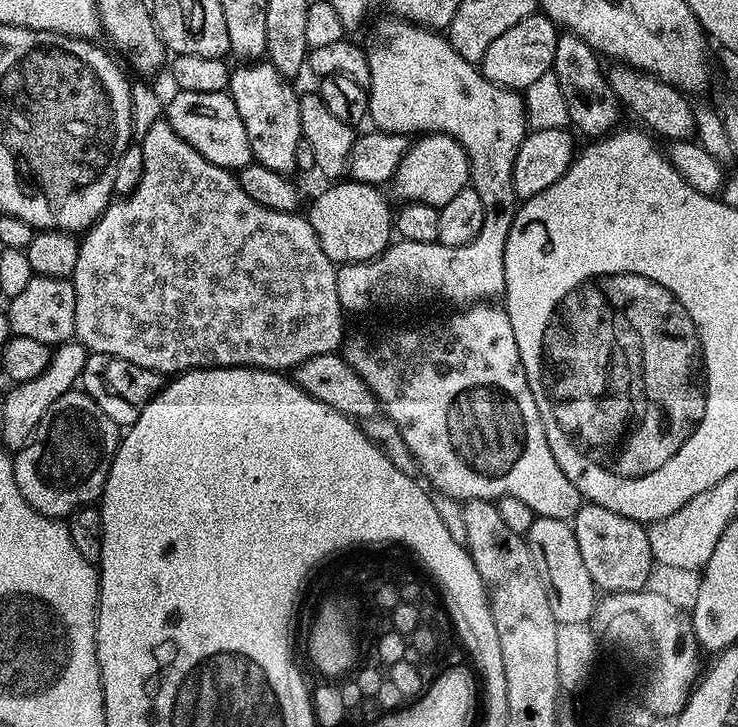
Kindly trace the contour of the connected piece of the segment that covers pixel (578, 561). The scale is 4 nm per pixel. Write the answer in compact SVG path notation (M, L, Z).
M537 516L526 539L530 558L534 558L534 570L538 570L542 586L546 586L546 599L550 601L550 611L554 614L557 624L588 624L596 611L598 589L582 562L582 554L578 551L578 538L574 538L571 523L558 518Z

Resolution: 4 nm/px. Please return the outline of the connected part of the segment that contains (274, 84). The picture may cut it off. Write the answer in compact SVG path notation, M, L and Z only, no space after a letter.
M244 62L231 69L226 89L238 106L238 118L246 126L246 138L250 138L252 159L283 176L295 173L296 151L302 139L300 96L291 88L289 77L283 76L274 65L267 62Z

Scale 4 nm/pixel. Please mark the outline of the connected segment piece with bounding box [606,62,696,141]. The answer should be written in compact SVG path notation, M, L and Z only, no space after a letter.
M616 62L611 67L607 69L606 75L614 94L627 111L629 108L641 120L639 123L645 129L651 130L657 137L668 136L669 141L687 140L695 133L692 105L689 97L681 89L659 80L656 76L651 76L648 72L637 72L628 64Z

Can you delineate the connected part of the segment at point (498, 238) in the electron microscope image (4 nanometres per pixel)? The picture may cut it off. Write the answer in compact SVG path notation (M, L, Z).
M391 14L385 15L385 20L380 20L372 28L372 37L366 43L366 51L368 54L368 61L370 62L370 82L367 84L368 90L368 115L367 119L372 120L371 127L373 129L380 129L381 132L389 132L392 135L402 135L411 137L411 132L415 134L439 134L442 136L452 136L459 144L466 150L468 155L468 168L470 171L470 187L478 190L478 198L482 198L482 206L484 207L484 217L482 218L482 230L480 231L480 240L483 243L496 244L496 246L503 246L506 238L510 234L510 226L516 217L516 210L518 207L518 197L514 190L514 158L518 158L518 150L522 146L525 136L528 135L530 129L528 126L528 115L524 109L524 97L519 91L511 88L503 88L494 82L490 82L484 73L480 71L479 67L471 64L466 58L455 50L454 46L448 40L447 35L441 34L439 31L433 30L429 27L421 27L419 24L412 23L409 20L402 20L398 16Z

